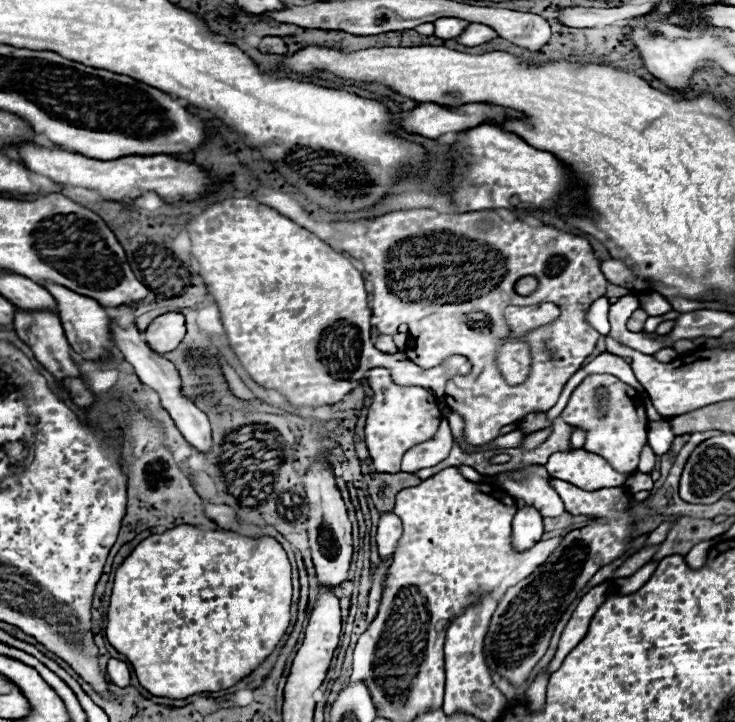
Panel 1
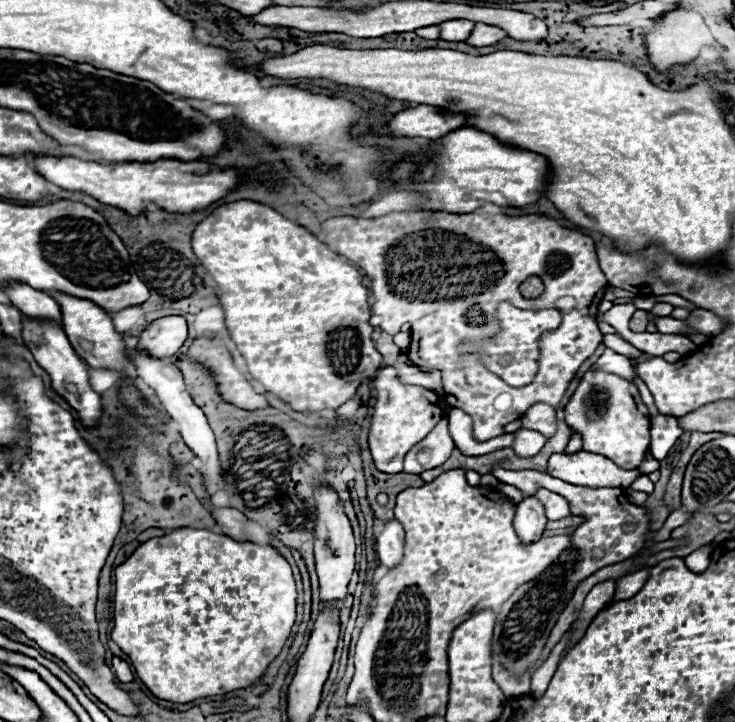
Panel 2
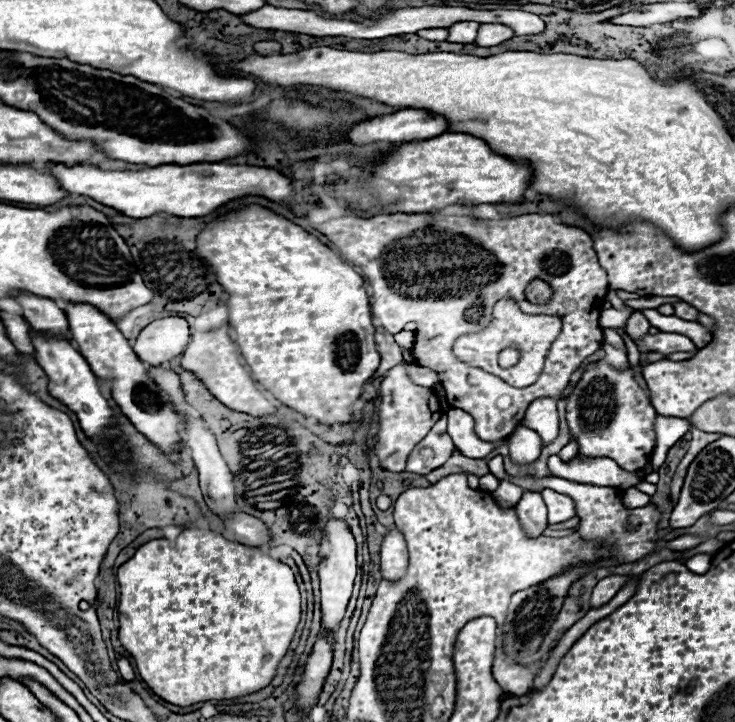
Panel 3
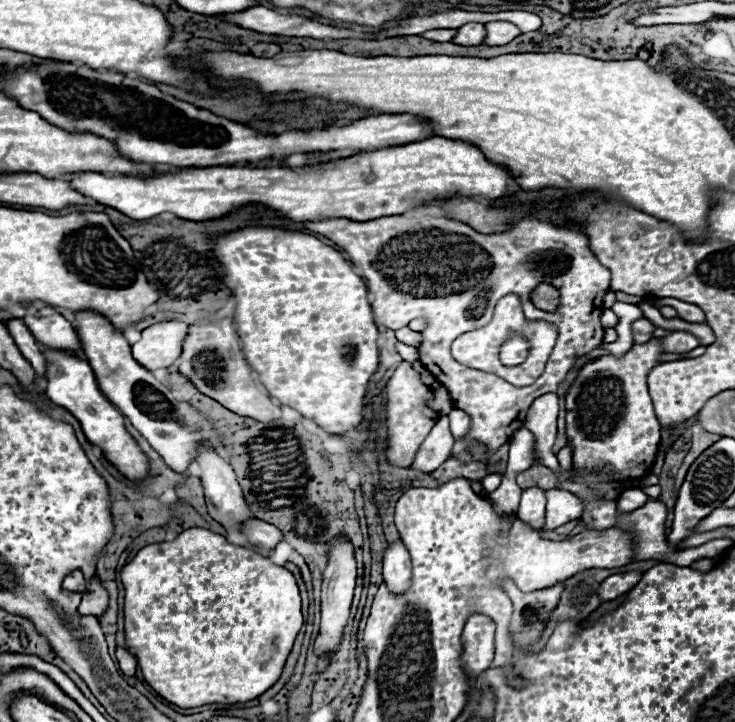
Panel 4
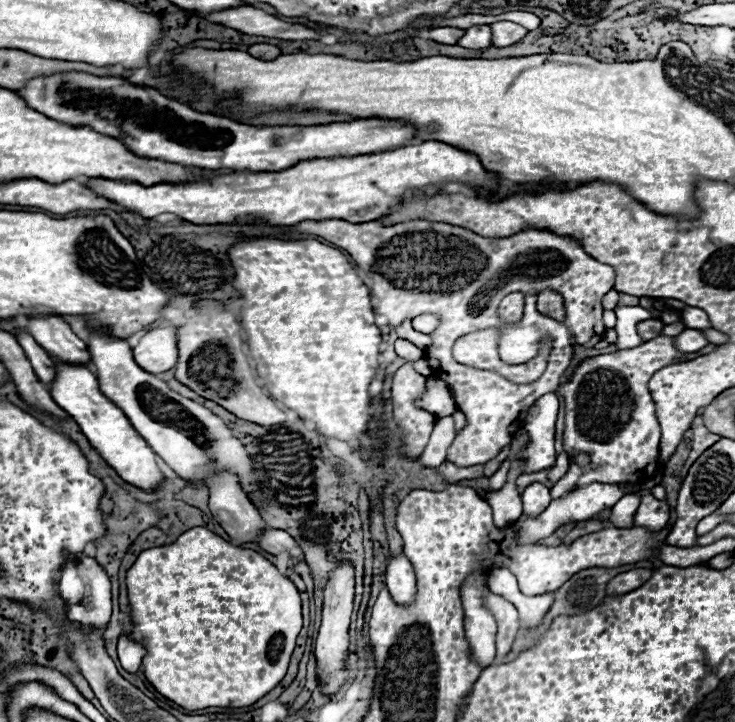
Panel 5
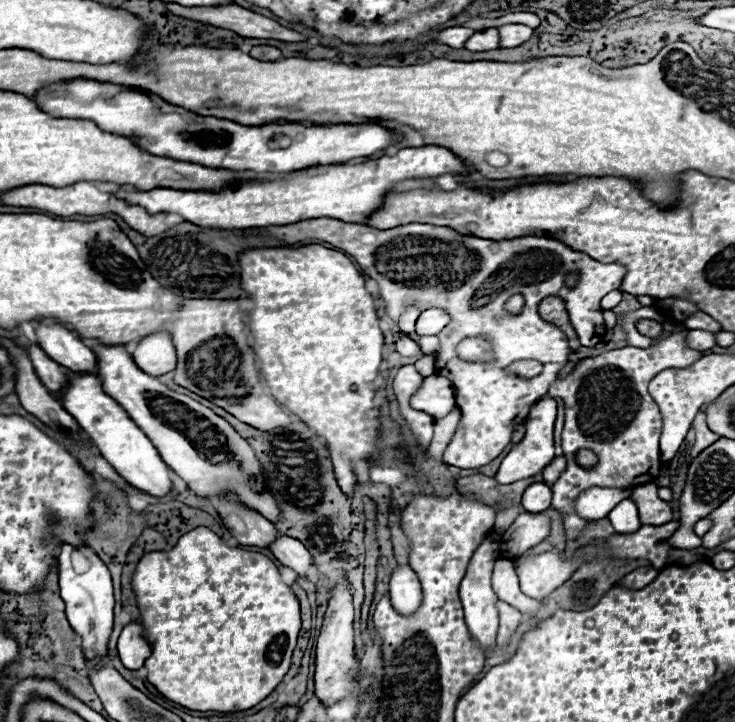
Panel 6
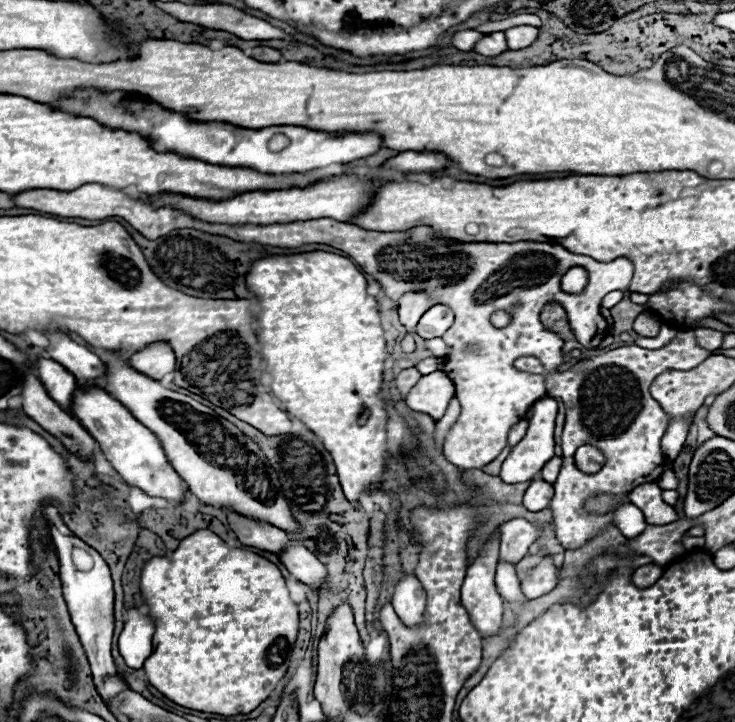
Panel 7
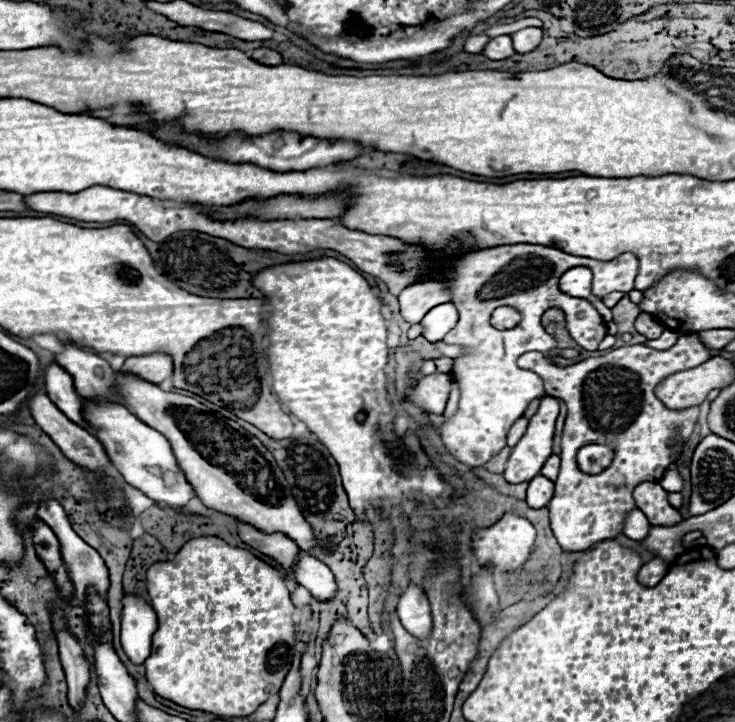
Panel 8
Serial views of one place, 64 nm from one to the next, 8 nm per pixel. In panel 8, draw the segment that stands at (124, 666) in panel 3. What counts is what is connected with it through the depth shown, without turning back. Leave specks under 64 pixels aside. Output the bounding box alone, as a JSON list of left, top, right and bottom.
[122,594,158,664]

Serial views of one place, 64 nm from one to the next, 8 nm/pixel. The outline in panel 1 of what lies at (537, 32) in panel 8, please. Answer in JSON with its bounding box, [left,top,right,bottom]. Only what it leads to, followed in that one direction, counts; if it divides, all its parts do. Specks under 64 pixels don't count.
[458,24,498,46]

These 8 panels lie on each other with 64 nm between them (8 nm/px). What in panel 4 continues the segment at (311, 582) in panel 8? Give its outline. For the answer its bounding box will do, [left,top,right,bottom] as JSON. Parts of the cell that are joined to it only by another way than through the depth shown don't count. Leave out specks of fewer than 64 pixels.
[242,520,284,550]

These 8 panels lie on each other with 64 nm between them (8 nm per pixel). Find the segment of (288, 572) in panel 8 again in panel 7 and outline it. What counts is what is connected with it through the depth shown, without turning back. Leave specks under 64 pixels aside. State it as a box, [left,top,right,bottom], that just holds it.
[224,510,292,554]

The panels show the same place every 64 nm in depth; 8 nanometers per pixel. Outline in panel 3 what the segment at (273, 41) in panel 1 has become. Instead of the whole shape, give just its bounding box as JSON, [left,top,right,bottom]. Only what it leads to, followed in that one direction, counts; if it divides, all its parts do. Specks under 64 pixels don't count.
[254,42,280,56]

